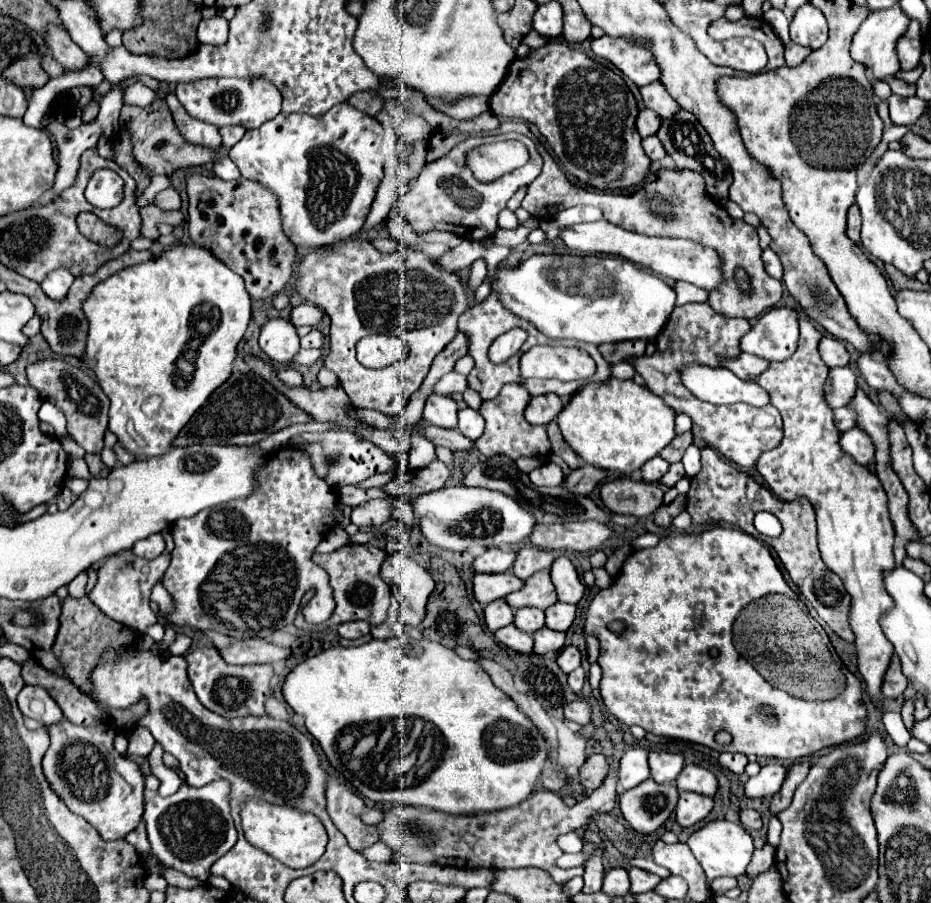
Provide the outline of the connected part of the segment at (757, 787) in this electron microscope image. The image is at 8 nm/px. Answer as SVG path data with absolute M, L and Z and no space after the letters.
M766 764L766 766L762 766L762 770L756 776L752 776L746 782L744 792L746 792L746 796L774 796L782 788L786 774L788 774L786 766Z

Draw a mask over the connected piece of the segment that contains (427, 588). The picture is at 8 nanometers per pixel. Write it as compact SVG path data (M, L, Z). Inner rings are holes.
M396 552L388 556L380 576L400 604L398 620L408 626L418 626L426 612L426 600L434 590L430 574L404 552Z

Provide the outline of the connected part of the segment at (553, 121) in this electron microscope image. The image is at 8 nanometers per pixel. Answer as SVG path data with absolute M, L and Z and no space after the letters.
M550 42L538 50L532 50L524 58L516 58L508 70L504 84L490 96L490 110L494 108L496 116L520 118L536 124L536 128L546 136L554 154L560 158L562 166L576 176L582 184L594 188L628 188L640 180L644 180L650 158L646 156L640 134L636 132L636 100L624 80L612 70L598 66L592 58L588 58L580 50L572 50L564 44Z

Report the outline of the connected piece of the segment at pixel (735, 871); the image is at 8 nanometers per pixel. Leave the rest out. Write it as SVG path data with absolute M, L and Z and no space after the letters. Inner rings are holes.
M712 820L706 826L692 832L688 838L688 846L694 854L694 858L700 862L700 866L706 872L706 878L712 882L718 876L742 876L746 872L748 862L752 860L754 852L754 838L744 826L728 820Z

